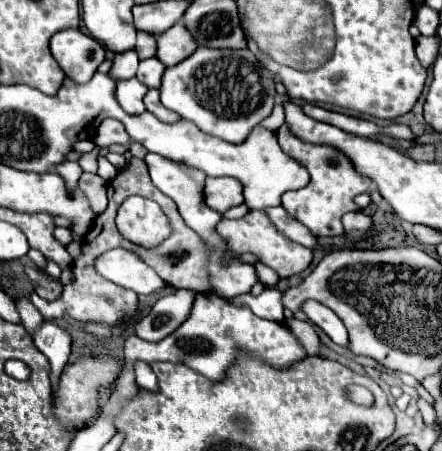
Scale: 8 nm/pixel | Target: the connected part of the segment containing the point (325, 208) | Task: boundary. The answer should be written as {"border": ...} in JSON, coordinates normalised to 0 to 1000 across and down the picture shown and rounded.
{"border":[[[643,273],[629,290],[629,317],[670,357],[679,357],[697,379],[701,379],[701,406],[688,419],[674,424],[652,424],[638,432],[638,459],[688,503],[701,508],[706,521],[715,525],[742,525],[742,521],[769,521],[778,517],[774,508],[774,477],[787,468],[810,468],[805,455],[796,455],[796,437],[828,428],[842,410],[842,401],[824,388],[814,388],[796,357],[778,348],[778,339],[751,322],[733,317],[697,317],[670,304],[656,282]]]}

